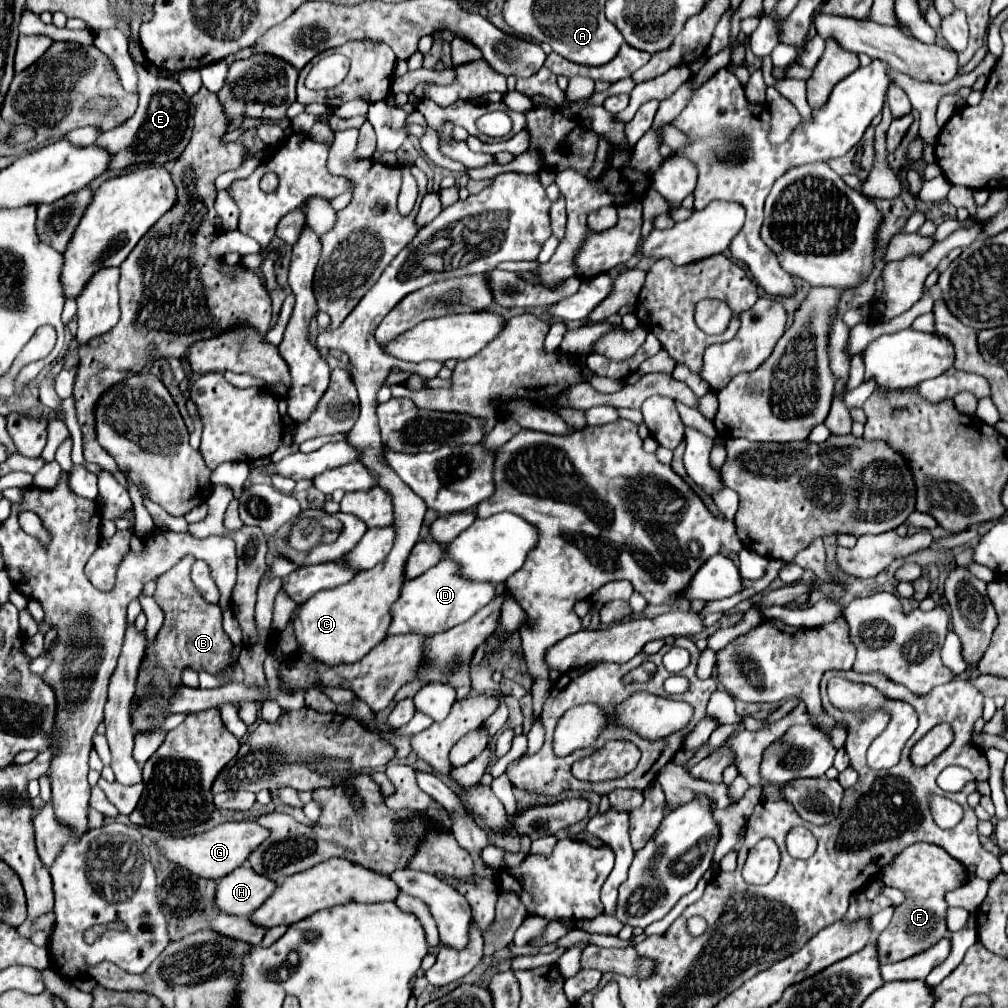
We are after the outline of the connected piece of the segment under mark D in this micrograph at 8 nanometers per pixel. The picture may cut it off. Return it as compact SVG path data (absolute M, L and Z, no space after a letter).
M449 559L439 561L427 573L405 581L401 587L399 599L391 605L391 625L387 635L435 635L443 633L467 619L471 619L481 607L485 607L493 599L493 583L475 583L469 579L461 579L457 575L459 567Z

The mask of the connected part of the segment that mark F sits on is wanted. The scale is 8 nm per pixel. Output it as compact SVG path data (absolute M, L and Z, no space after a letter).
M913 843L895 857L891 867L885 867L881 871L881 879L883 883L897 887L905 893L905 901L895 907L889 927L879 933L875 943L879 961L895 963L913 957L917 953L923 953L929 947L933 947L937 941L947 937L945 893L965 885L969 873L957 859L947 855L947 851L943 851L941 847L935 847L931 843Z

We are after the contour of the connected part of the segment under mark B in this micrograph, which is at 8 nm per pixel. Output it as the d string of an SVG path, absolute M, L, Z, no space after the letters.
M183 557L173 569L157 579L153 599L165 611L165 623L159 629L155 643L145 649L145 657L139 665L135 703L131 711L131 725L135 733L147 733L163 725L163 721L169 717L165 707L167 699L171 699L175 687L181 685L181 673L185 669L217 675L229 665L233 643L221 627L221 607L207 603L199 595L199 589L191 583L193 563L195 559Z

